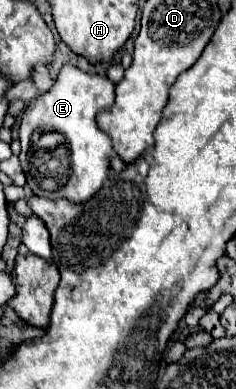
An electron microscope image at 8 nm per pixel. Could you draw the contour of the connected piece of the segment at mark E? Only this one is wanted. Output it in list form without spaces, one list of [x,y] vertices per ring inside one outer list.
[[[64,65],[52,89],[42,93],[26,107],[20,119],[20,145],[22,145],[20,163],[28,179],[26,185],[34,195],[48,197],[48,199],[66,197],[72,203],[84,203],[102,187],[102,183],[108,179],[110,157],[114,155],[114,149],[112,149],[110,137],[106,137],[98,129],[96,113],[100,109],[110,107],[112,103],[114,103],[114,83],[108,77],[82,71],[74,65]]]

